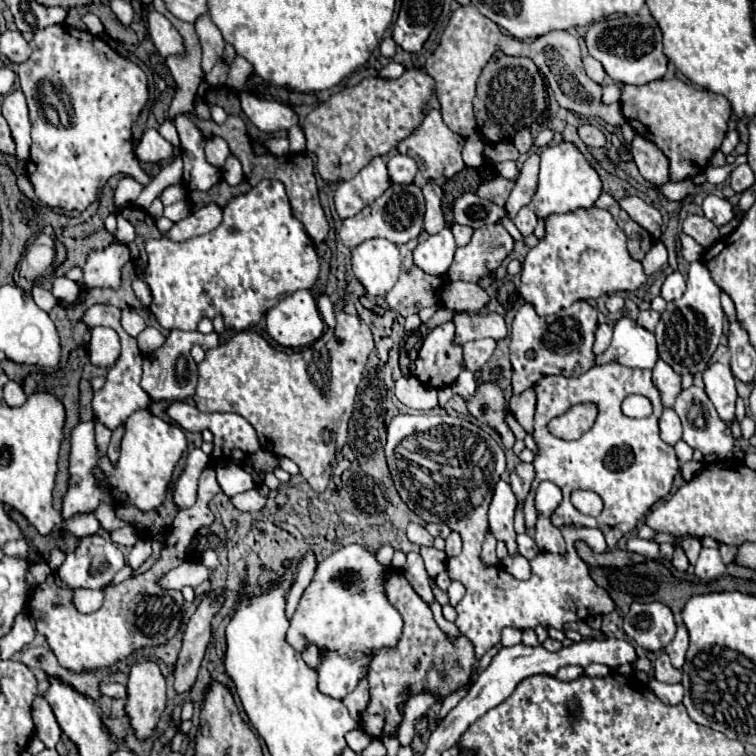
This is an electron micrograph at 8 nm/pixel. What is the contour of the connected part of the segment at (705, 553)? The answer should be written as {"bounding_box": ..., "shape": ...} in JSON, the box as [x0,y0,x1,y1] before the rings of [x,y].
{"bounding_box":[695,549,725,581],"shape":[[[701,549],[701,555],[695,563],[695,575],[703,581],[713,581],[725,571],[725,563],[721,561],[717,549]]]}

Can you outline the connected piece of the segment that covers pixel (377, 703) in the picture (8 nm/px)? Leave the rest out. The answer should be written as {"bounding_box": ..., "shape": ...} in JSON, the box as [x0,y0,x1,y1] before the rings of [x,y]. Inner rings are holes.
{"bounding_box":[361,571,479,737],"shape":[[[391,571],[387,575],[387,597],[391,605],[399,609],[405,621],[403,637],[397,645],[397,649],[383,649],[377,653],[377,657],[371,663],[369,669],[369,689],[371,689],[371,703],[367,711],[361,715],[361,723],[367,733],[375,737],[385,737],[393,731],[397,731],[401,723],[401,709],[399,705],[407,701],[405,691],[411,689],[411,693],[419,693],[423,689],[435,691],[441,699],[445,699],[449,693],[457,691],[459,687],[469,683],[471,669],[477,669],[479,661],[473,657],[473,645],[467,637],[449,639],[435,623],[433,613],[429,605],[413,591],[409,581],[401,571]]]}

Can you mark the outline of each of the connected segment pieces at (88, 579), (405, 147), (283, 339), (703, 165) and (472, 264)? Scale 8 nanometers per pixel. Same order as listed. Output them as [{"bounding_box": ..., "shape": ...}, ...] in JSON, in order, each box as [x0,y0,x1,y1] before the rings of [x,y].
[{"bounding_box":[57,535,125,589],"shape":[[[91,535],[81,539],[77,549],[67,555],[57,575],[71,589],[99,589],[105,587],[123,565],[125,557],[113,541]]]},{"bounding_box":[399,111,465,181],"shape":[[[429,111],[423,119],[423,123],[417,127],[415,133],[411,133],[407,139],[403,139],[399,143],[399,153],[401,155],[409,155],[417,161],[419,165],[419,171],[423,173],[425,179],[433,181],[433,179],[439,179],[439,177],[453,177],[455,173],[463,171],[465,169],[465,163],[461,159],[461,149],[463,149],[463,143],[465,139],[457,133],[453,133],[441,119],[441,113],[439,111]]]},{"bounding_box":[267,289,325,347],"shape":[[[299,289],[293,293],[293,297],[287,297],[273,309],[273,313],[267,313],[267,333],[273,341],[277,341],[283,347],[309,347],[323,335],[325,323],[317,311],[317,303],[313,295],[307,289]]]},{"bounding_box":[621,79,731,181],"shape":[[[659,79],[645,85],[621,85],[621,111],[627,123],[647,141],[655,143],[663,155],[669,159],[669,181],[683,181],[705,171],[713,153],[721,147],[721,141],[727,133],[727,121],[731,115],[729,101],[723,95],[711,93],[707,89],[697,89],[681,79]]]},{"bounding_box":[447,223,513,283],"shape":[[[501,223],[477,229],[471,243],[455,251],[447,279],[477,283],[501,265],[501,261],[513,251],[513,243],[513,237]]]}]

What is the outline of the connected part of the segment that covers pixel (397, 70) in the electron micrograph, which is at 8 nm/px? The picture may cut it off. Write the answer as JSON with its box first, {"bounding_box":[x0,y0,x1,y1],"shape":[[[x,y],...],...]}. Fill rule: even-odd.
{"bounding_box":[379,61,405,79],"shape":[[[391,61],[389,65],[385,65],[385,67],[379,71],[379,75],[381,75],[381,77],[385,77],[385,79],[397,79],[397,77],[401,77],[401,75],[403,75],[403,71],[405,71],[405,67],[403,67],[401,63]]]}

